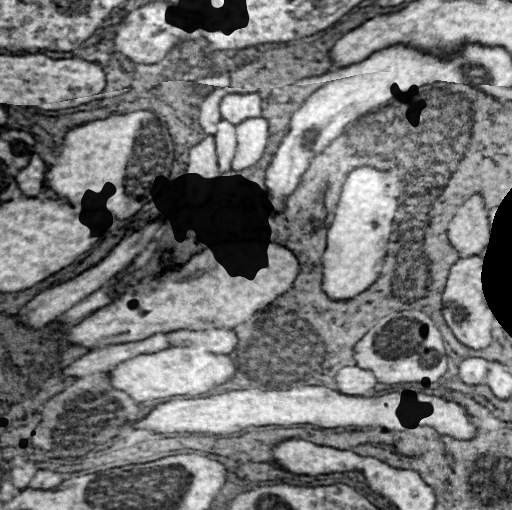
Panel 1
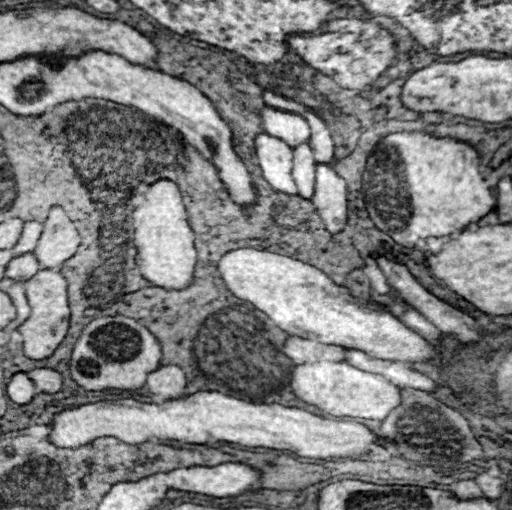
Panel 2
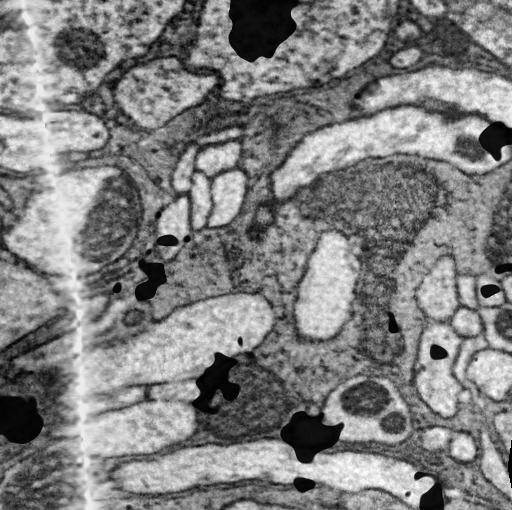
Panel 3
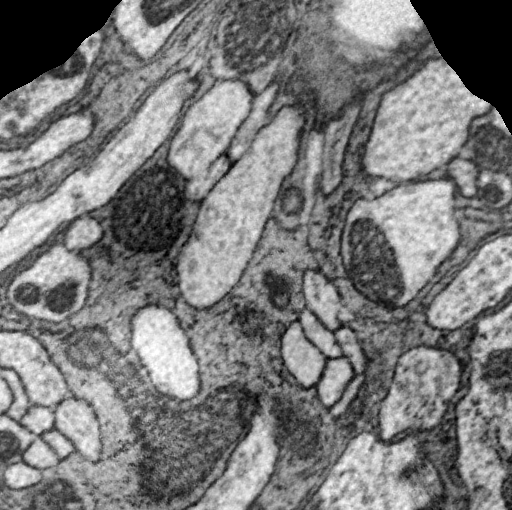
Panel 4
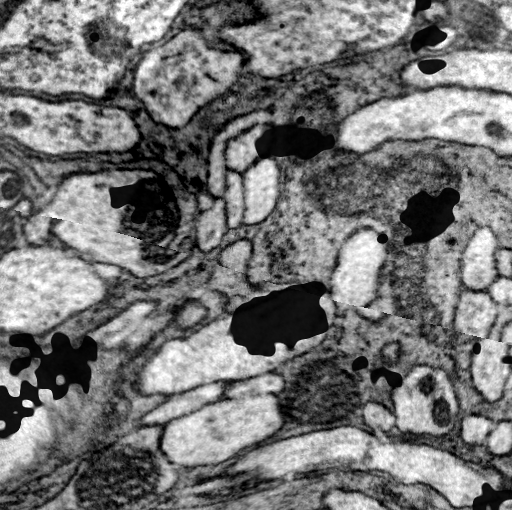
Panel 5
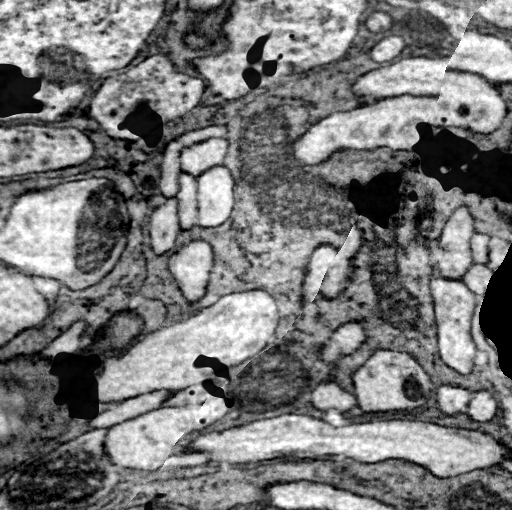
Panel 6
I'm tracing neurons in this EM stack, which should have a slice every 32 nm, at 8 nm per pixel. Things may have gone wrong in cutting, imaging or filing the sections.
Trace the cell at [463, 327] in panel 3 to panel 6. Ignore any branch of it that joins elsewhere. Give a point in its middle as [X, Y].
[481, 279]

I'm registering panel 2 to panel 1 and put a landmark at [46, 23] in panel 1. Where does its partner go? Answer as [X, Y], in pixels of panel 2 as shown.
[468, 22]

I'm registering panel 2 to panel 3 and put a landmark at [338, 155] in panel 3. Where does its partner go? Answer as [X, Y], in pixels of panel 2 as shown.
[161, 104]

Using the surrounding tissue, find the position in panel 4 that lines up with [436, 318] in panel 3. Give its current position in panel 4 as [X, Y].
[64, 400]

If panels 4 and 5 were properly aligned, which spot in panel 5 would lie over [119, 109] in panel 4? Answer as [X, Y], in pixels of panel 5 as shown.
[293, 489]

